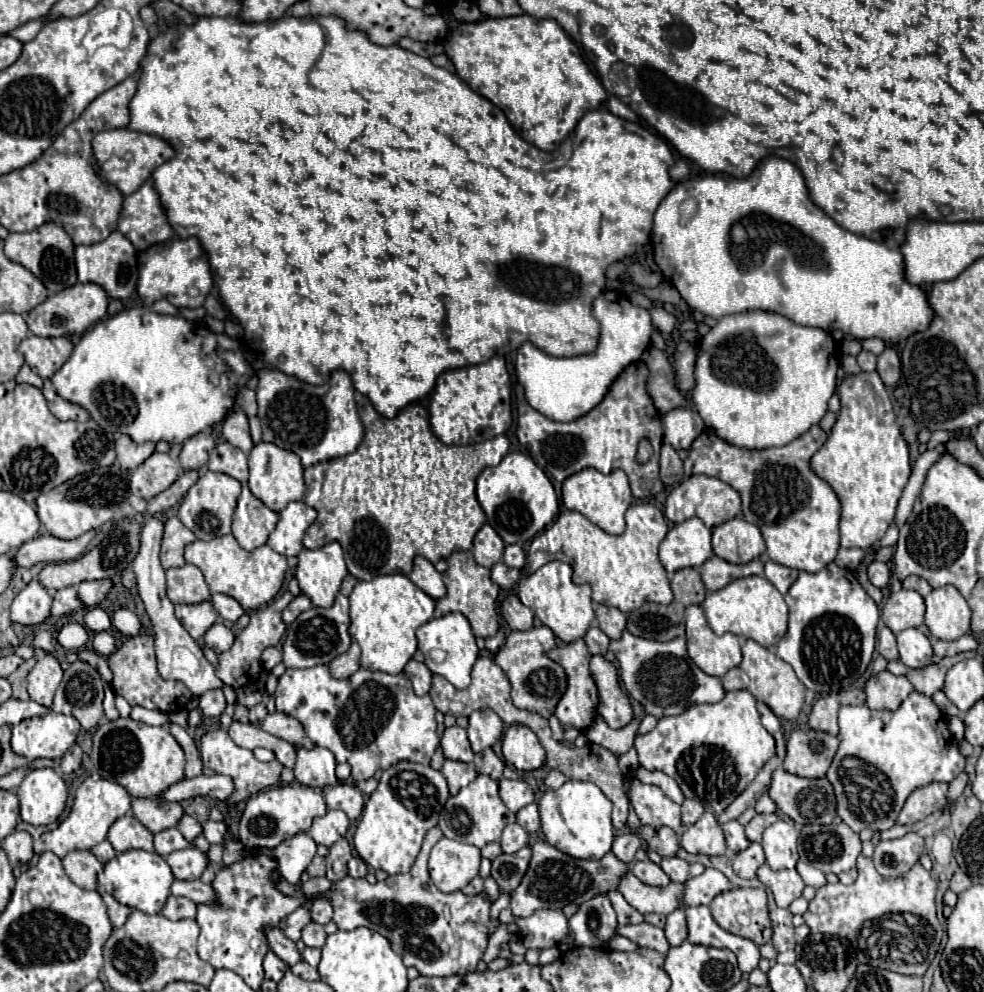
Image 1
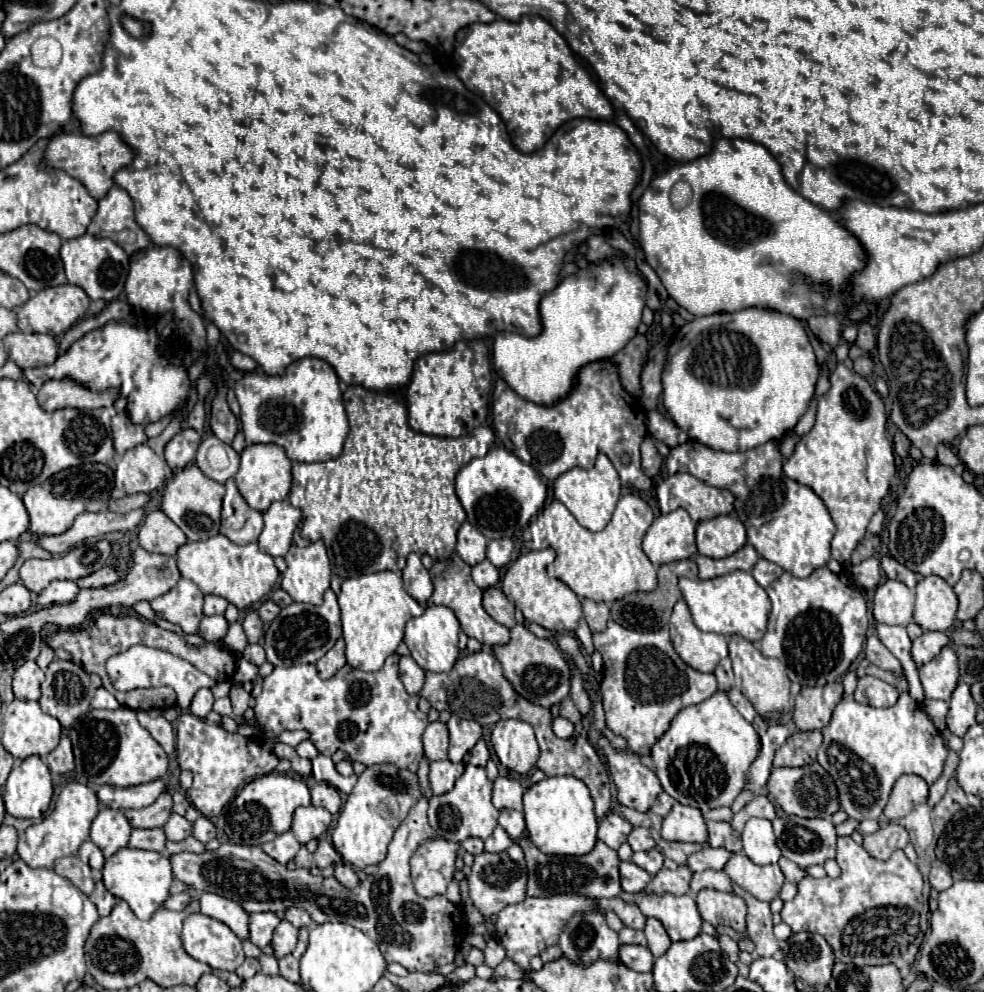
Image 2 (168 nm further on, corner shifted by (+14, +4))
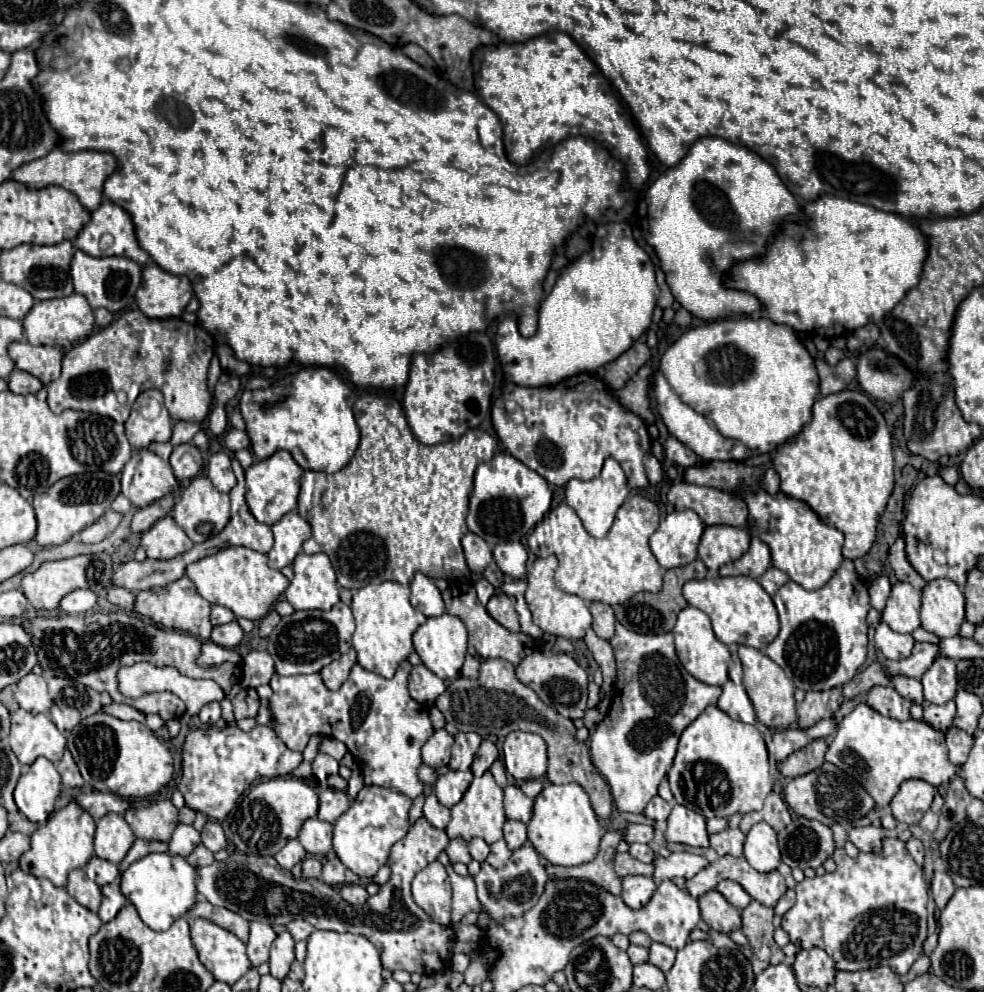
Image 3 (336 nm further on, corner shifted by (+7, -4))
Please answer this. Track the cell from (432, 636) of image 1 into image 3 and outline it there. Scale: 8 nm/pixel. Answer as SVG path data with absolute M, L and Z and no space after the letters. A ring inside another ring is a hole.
M441 614L441 616L429 618L413 634L413 646L415 646L415 652L419 654L421 662L431 672L435 672L443 680L453 680L461 672L463 658L465 658L465 652L467 652L467 628L457 616L451 616L451 614Z

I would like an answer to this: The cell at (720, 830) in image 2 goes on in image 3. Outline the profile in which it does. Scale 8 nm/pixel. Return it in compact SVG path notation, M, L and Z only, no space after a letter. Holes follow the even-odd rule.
M737 828L737 830L723 830L717 834L709 836L711 848L719 854L719 856L743 856L743 842L745 842L745 834Z

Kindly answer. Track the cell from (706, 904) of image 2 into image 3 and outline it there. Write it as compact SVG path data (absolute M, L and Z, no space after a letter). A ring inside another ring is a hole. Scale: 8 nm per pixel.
M711 890L699 898L701 916L709 924L711 930L731 934L733 930L741 928L741 912L735 910L719 892Z

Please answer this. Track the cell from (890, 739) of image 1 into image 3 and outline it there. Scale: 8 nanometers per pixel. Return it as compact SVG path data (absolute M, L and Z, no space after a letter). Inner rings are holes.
M865 702L843 718L829 744L825 760L839 766L843 772L849 772L867 794L875 798L875 810L887 808L905 780L919 778L933 786L943 786L957 774L957 766L949 760L945 734L941 730L935 730L925 720L909 718L899 722L885 718Z

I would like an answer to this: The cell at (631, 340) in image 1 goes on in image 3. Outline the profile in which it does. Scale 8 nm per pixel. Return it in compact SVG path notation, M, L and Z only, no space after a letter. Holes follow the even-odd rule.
M601 224L597 228L591 252L585 252L573 264L569 264L561 272L553 292L541 302L539 328L533 338L523 338L517 330L515 318L511 316L499 322L495 344L505 378L509 382L519 382L519 386L551 386L551 382L563 382L563 378L571 378L581 372L595 372L627 352L631 344L637 342L639 336L649 328L657 296L659 288L655 282L653 262L649 254L633 240L629 224Z

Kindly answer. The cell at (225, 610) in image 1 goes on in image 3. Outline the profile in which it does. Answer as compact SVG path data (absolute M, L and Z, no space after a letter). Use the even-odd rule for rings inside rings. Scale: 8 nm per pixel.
M213 606L211 608L211 624L213 626L227 624L227 622L233 622L233 620L235 620L235 614L231 610L227 610L225 606Z

